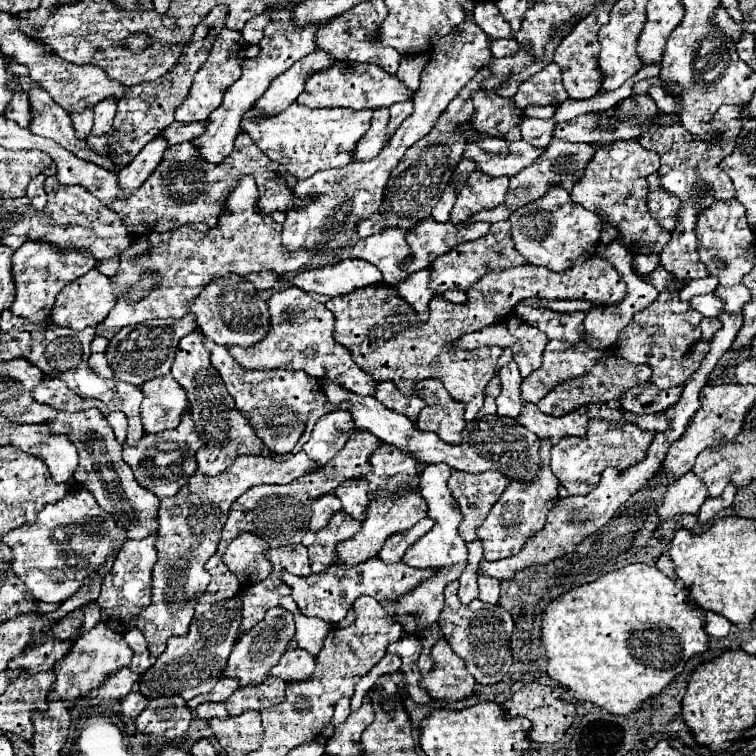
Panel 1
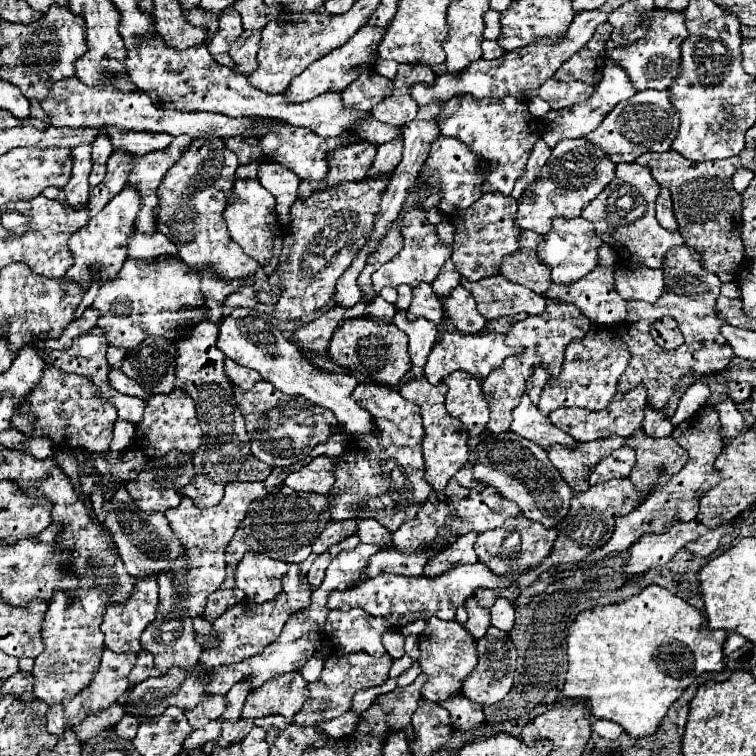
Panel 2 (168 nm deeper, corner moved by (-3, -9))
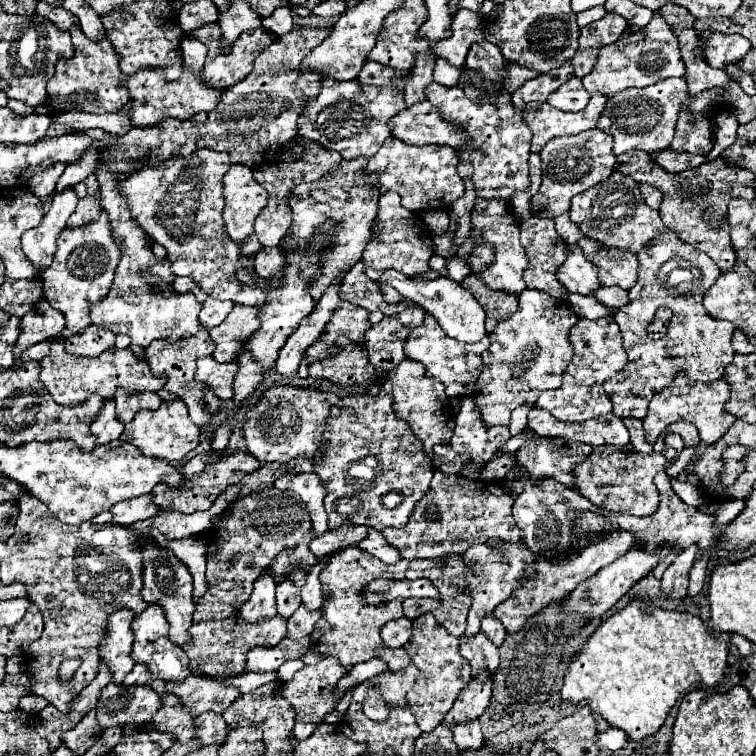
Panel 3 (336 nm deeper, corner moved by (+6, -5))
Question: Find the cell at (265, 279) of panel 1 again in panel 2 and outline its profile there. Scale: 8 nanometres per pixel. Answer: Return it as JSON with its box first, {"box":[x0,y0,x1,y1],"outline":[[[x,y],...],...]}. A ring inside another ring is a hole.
{"box":[223,287,257,317],"outline":[[[241,287],[223,301],[223,317],[227,317],[235,307],[255,307],[255,305],[257,305],[255,293],[251,293],[251,289],[247,287]]]}

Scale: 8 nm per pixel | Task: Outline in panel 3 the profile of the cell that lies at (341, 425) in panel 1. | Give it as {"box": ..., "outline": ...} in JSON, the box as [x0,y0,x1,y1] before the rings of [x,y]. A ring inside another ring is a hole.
{"box":[274,473,328,535],"outline":[[[286,473],[278,477],[274,485],[278,489],[292,489],[302,497],[302,501],[308,505],[316,535],[322,535],[328,529],[328,517],[322,503],[326,497],[326,489],[322,489],[320,477],[316,473],[296,473],[296,475]]]}

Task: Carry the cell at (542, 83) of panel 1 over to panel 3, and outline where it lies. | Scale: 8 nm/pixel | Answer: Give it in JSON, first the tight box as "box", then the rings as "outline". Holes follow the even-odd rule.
{"box":[546,77,590,111],"outline":[[[570,77],[570,81],[562,83],[560,89],[550,93],[546,103],[550,103],[560,111],[578,111],[584,105],[588,105],[588,99],[590,99],[590,93],[584,89],[582,79]]]}

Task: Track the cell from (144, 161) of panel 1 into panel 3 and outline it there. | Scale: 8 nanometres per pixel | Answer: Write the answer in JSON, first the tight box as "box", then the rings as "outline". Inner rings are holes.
{"box":[40,211,122,333],"outline":[[[102,211],[100,217],[90,225],[64,229],[58,235],[58,251],[54,261],[40,277],[44,281],[46,301],[66,315],[66,327],[70,333],[80,333],[92,323],[88,307],[108,293],[120,255],[122,249],[118,249],[118,243],[114,237],[110,237],[110,221],[106,221],[106,211]]]}

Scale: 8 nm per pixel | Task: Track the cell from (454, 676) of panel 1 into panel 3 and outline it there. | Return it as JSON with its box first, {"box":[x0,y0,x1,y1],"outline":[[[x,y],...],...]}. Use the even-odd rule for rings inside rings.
{"box":[452,721,484,749],"outline":[[[464,721],[462,725],[454,725],[452,733],[458,749],[478,749],[484,745],[480,721]]]}

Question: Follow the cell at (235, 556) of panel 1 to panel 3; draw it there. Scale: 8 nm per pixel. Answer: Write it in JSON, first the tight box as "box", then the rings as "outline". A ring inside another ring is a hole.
{"box":[240,571,276,623],"outline":[[[264,571],[254,581],[250,599],[240,607],[240,615],[250,623],[256,623],[262,617],[276,615],[276,585],[274,585],[274,577],[270,577],[270,573]]]}

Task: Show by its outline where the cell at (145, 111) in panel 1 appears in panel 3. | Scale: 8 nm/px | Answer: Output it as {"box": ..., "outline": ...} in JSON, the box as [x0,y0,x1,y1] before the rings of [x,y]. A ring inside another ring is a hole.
{"box":[68,191,102,227],"outline":[[[100,191],[96,195],[86,195],[78,201],[78,207],[76,211],[70,215],[68,219],[68,227],[78,227],[78,225],[84,225],[84,223],[90,223],[94,221],[94,217],[98,217],[98,213],[102,211],[102,205],[100,205]]]}

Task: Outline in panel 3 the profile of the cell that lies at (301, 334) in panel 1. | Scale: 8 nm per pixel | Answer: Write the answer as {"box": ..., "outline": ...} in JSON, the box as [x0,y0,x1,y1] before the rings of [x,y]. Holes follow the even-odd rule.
{"box":[196,357,238,399],"outline":[[[202,357],[196,369],[196,381],[202,381],[214,389],[220,399],[230,399],[234,395],[232,385],[238,373],[238,363],[218,363],[214,357]]]}

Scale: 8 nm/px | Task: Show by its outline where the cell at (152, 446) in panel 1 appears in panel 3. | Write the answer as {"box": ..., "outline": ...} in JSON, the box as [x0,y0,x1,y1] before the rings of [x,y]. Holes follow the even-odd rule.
{"box":[110,493,158,525],"outline":[[[148,493],[146,497],[136,497],[136,499],[128,499],[128,501],[120,501],[118,505],[114,505],[110,509],[112,523],[114,525],[130,525],[134,521],[142,521],[142,519],[150,519],[158,513],[158,505],[154,505],[152,501],[152,493]]]}

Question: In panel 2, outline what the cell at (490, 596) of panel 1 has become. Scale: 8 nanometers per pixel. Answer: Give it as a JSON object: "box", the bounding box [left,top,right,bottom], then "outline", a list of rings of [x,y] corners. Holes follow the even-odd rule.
{"box":[491,597,515,633],"outline":[[[499,597],[499,601],[495,601],[495,605],[491,607],[491,625],[509,633],[513,623],[515,623],[513,605],[509,601],[503,601],[503,597]]]}

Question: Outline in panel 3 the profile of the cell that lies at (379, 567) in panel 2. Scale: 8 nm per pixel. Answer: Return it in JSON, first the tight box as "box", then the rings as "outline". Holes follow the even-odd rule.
{"box":[312,547,408,667],"outline":[[[346,547],[338,551],[326,569],[320,573],[322,591],[330,597],[324,605],[322,617],[316,621],[312,631],[312,649],[320,651],[324,657],[336,657],[342,665],[352,667],[356,663],[368,661],[376,657],[382,649],[382,635],[380,629],[392,619],[402,617],[400,603],[386,603],[386,605],[366,605],[358,599],[364,585],[368,585],[376,577],[388,577],[388,579],[404,579],[404,573],[408,569],[408,559],[400,559],[394,565],[382,565],[374,555],[366,553],[360,547]]]}

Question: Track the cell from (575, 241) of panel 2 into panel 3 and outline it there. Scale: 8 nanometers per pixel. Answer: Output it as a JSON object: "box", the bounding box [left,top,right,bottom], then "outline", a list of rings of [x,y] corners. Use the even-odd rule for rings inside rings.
{"box":[556,247,600,295],"outline":[[[568,247],[566,261],[556,269],[556,277],[568,293],[590,295],[600,287],[598,269],[594,269],[594,263],[590,263],[578,247]]]}

